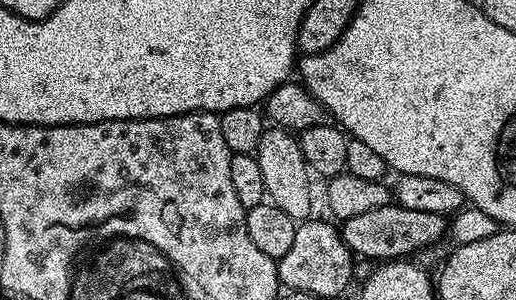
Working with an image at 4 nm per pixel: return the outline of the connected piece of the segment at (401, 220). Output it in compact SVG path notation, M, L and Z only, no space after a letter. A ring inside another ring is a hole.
M391 202L359 214L356 218L341 221L340 231L343 242L350 247L355 257L366 262L385 262L410 258L413 252L421 253L437 245L438 239L447 235L448 220L440 214L424 214L424 210L408 210L397 202Z

